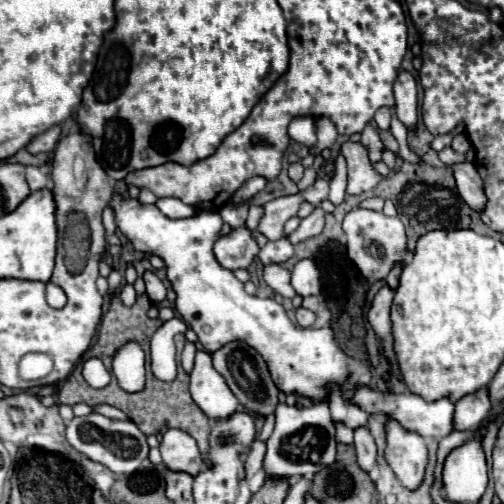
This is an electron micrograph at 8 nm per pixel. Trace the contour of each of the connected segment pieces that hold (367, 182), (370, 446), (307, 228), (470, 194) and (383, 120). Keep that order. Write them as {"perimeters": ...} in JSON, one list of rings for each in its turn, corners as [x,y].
{"perimeters":[[[[344,142],[340,148],[340,154],[348,162],[348,186],[346,194],[358,196],[368,190],[372,190],[384,176],[378,174],[372,168],[372,162],[368,160],[368,148],[360,142]]],[[[358,428],[354,432],[354,448],[356,448],[356,456],[358,456],[358,466],[364,472],[370,472],[376,464],[376,444],[372,434],[368,432],[368,428]]],[[[318,206],[318,208],[314,208],[314,212],[312,212],[308,218],[304,218],[304,220],[300,222],[298,230],[292,232],[292,234],[288,236],[288,240],[290,240],[292,244],[298,244],[298,242],[302,242],[302,240],[308,240],[310,236],[320,234],[322,228],[324,228],[324,210]]],[[[468,162],[454,164],[452,168],[454,168],[454,178],[456,178],[458,192],[464,198],[464,202],[472,210],[482,212],[486,208],[486,194],[484,194],[482,180],[480,180],[476,168],[472,164],[468,164]]],[[[380,108],[374,116],[374,124],[380,128],[380,130],[388,130],[390,128],[390,118],[392,118],[392,108]]]]}

